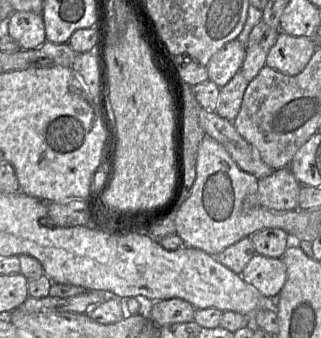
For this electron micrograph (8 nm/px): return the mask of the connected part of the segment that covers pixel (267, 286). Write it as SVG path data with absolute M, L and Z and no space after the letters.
M256 254L241 273L242 279L263 296L275 299L287 279L287 268L280 258Z

